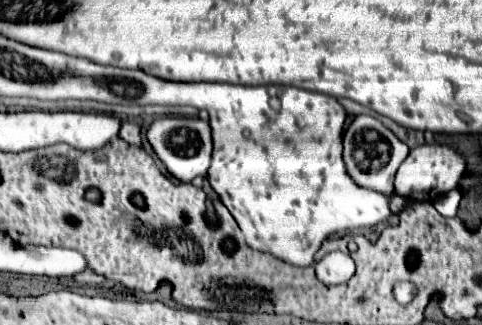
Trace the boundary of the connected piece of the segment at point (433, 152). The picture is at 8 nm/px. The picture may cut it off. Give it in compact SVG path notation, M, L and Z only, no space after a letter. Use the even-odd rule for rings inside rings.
M423 144L409 152L405 162L399 166L395 176L395 192L409 200L421 200L421 202L433 202L437 196L457 188L459 178L465 172L465 160L449 146L443 144Z

